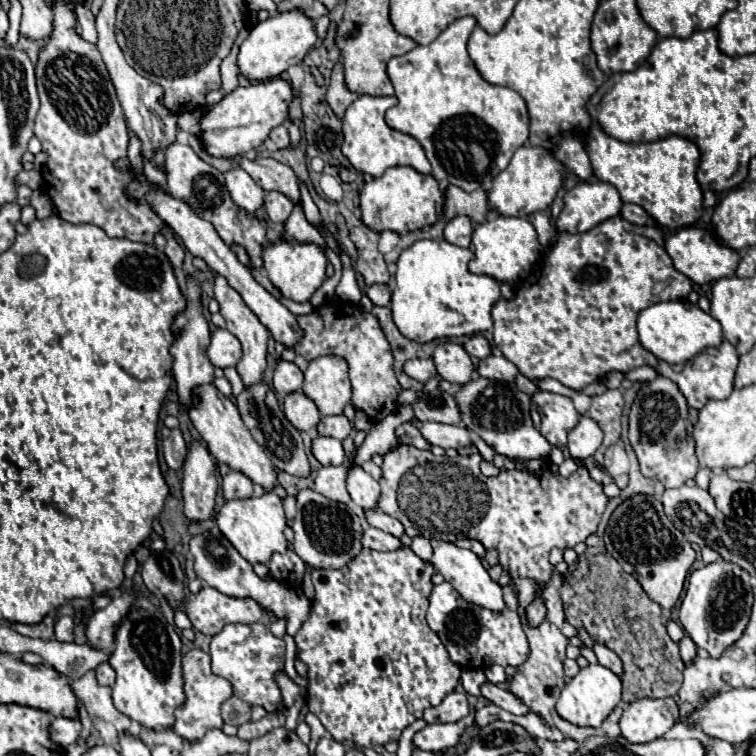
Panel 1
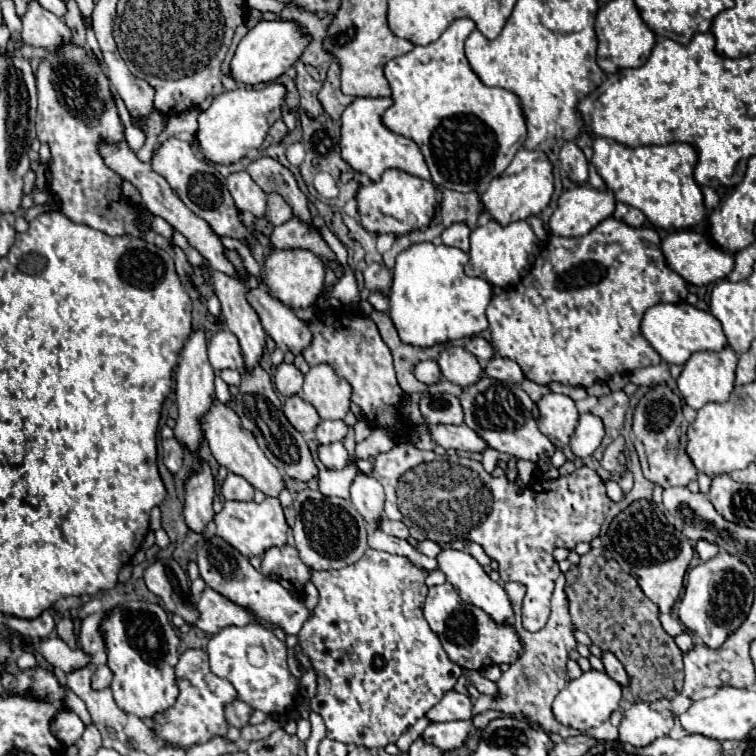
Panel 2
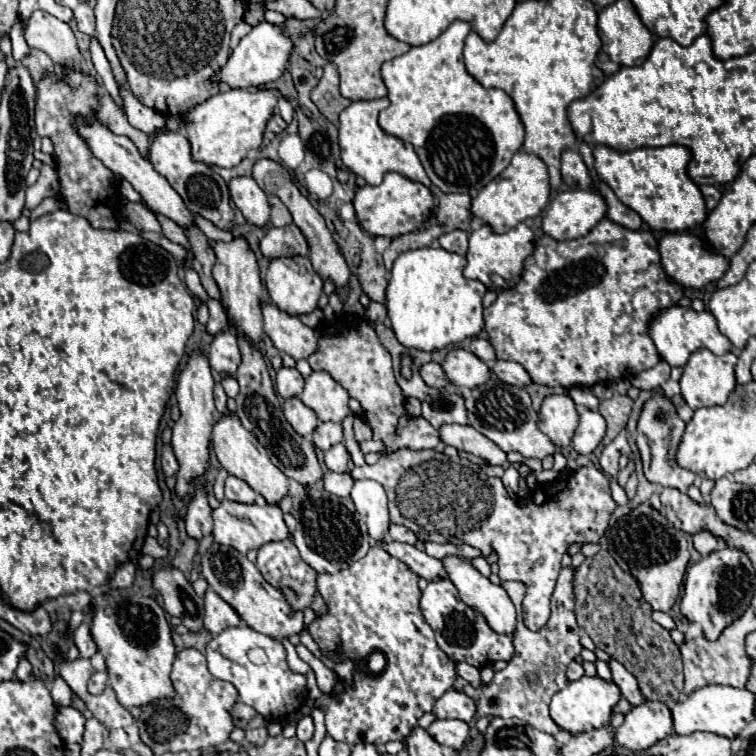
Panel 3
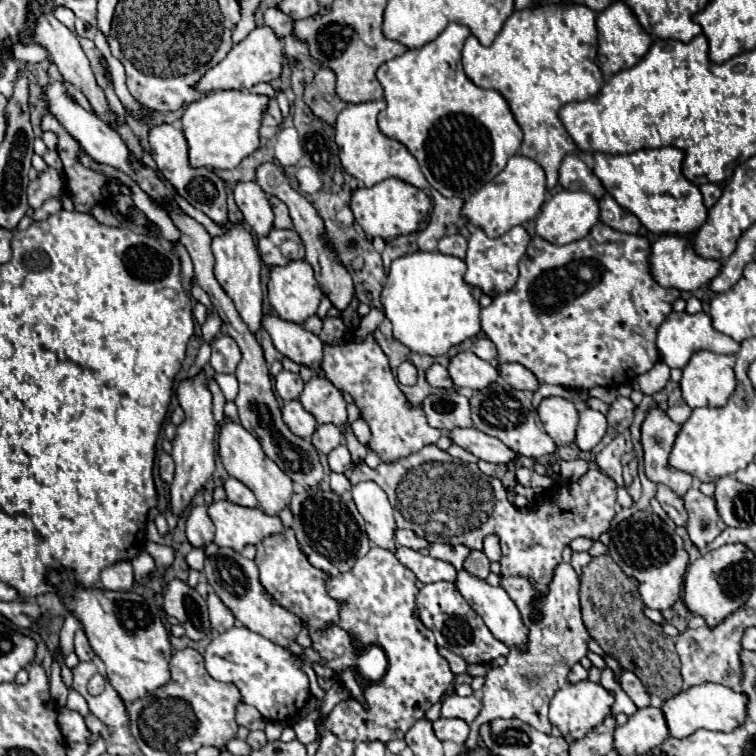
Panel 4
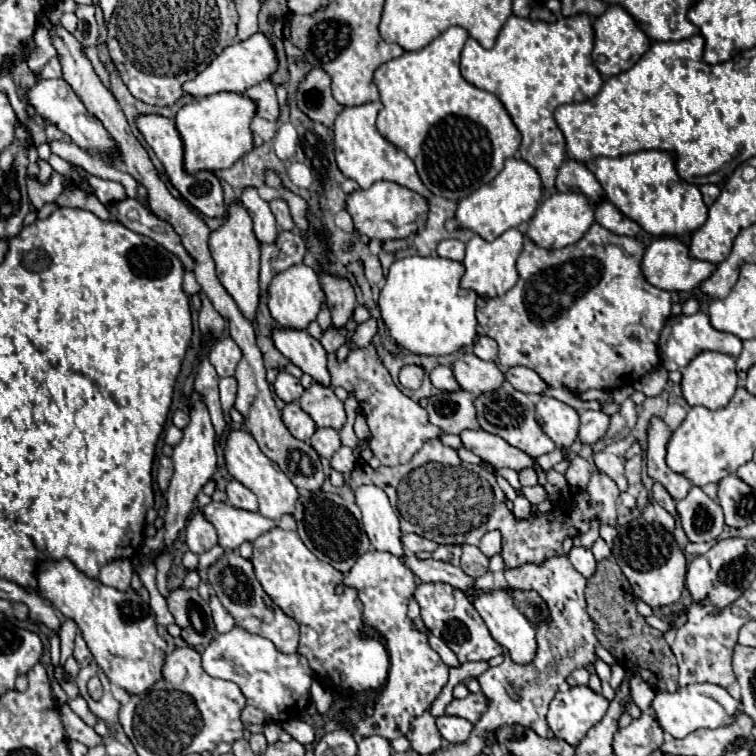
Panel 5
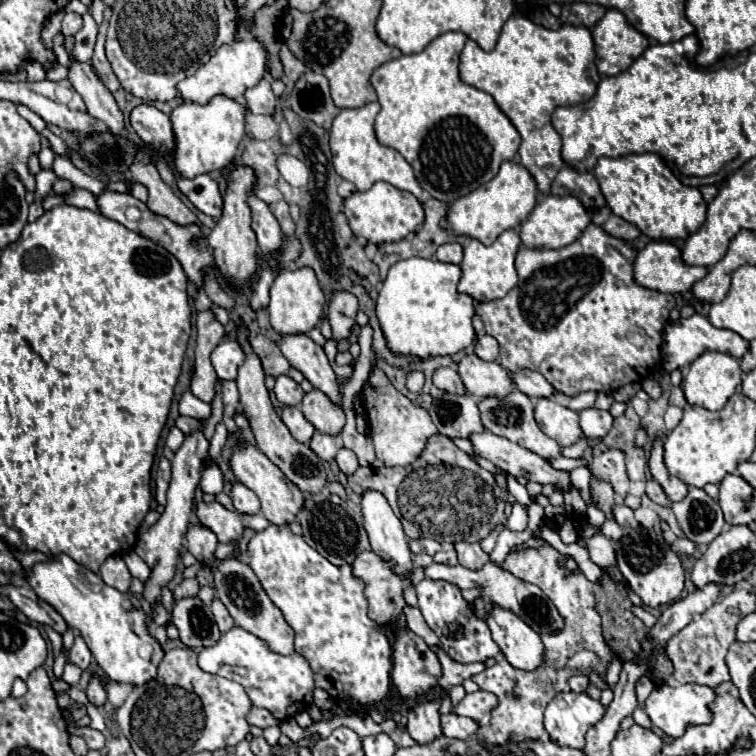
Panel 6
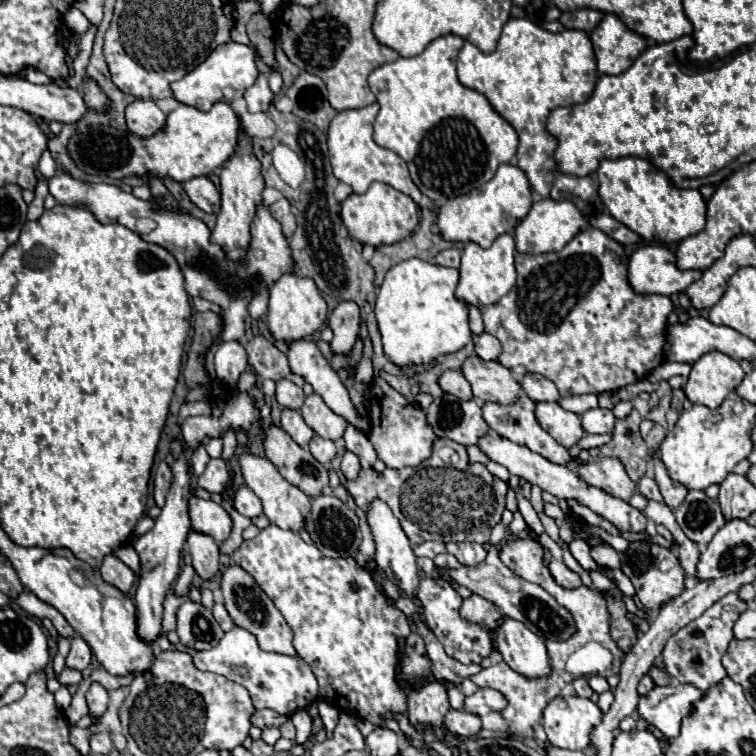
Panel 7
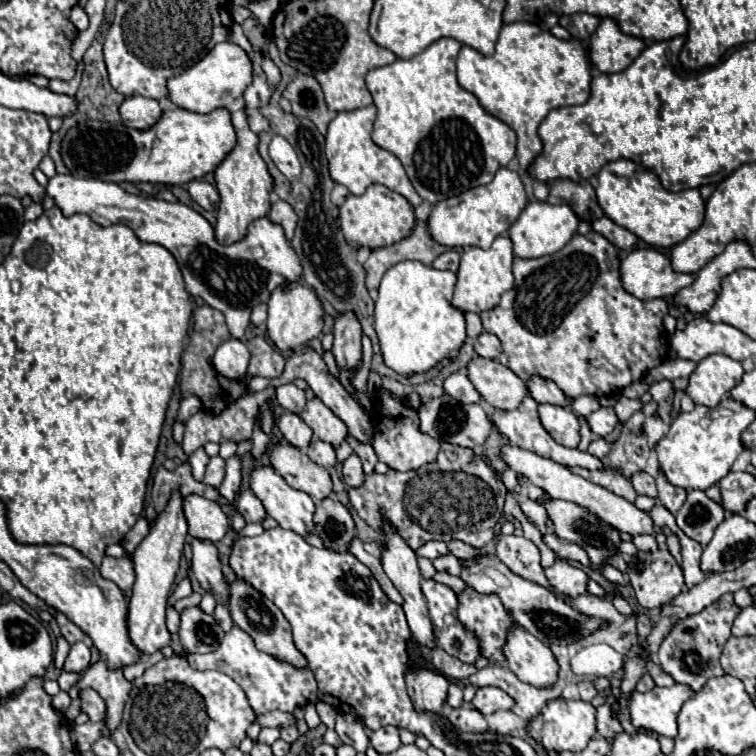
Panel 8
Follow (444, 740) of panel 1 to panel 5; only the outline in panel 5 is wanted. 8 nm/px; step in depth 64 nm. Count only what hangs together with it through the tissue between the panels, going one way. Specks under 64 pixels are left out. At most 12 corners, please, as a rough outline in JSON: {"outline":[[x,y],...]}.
{"outline":[[458,716],[436,720],[442,738],[452,744],[468,740],[472,722]]}

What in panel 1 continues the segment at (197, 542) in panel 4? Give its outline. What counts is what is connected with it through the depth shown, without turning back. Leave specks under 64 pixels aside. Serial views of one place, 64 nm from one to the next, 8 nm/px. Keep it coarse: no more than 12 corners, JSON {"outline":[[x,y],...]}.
{"outline":[[194,440],[184,462],[184,514],[212,516],[216,462]]}

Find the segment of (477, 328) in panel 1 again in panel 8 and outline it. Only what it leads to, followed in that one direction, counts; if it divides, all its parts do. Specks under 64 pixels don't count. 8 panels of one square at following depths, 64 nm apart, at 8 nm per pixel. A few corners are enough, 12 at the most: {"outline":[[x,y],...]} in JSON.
{"outline":[[392,266],[374,330],[384,364],[428,372],[466,340],[456,274]]}

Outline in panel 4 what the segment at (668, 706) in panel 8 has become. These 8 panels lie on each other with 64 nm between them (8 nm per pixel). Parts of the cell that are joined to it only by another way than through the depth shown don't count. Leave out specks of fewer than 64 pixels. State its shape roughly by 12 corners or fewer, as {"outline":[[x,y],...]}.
{"outline":[[698,684],[662,702],[670,736],[732,732],[746,696]]}

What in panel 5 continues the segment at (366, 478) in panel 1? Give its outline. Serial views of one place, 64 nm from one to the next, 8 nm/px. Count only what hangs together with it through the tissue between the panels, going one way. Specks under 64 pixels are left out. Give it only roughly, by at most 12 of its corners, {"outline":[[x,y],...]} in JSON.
{"outline":[[376,486],[354,494],[374,550],[402,558],[400,520]]}

